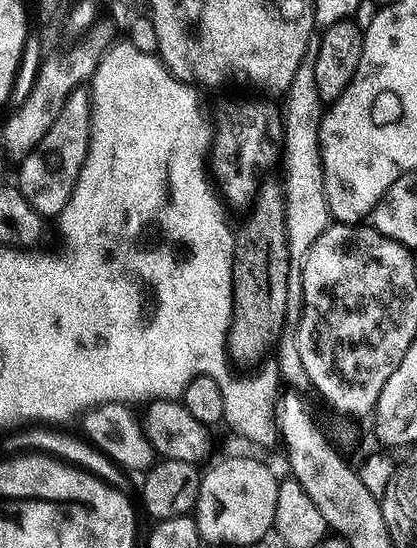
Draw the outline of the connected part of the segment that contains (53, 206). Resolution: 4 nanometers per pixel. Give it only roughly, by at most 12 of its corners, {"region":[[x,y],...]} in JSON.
{"region":[[90,92],[65,98],[16,186],[60,216],[89,152]]}

